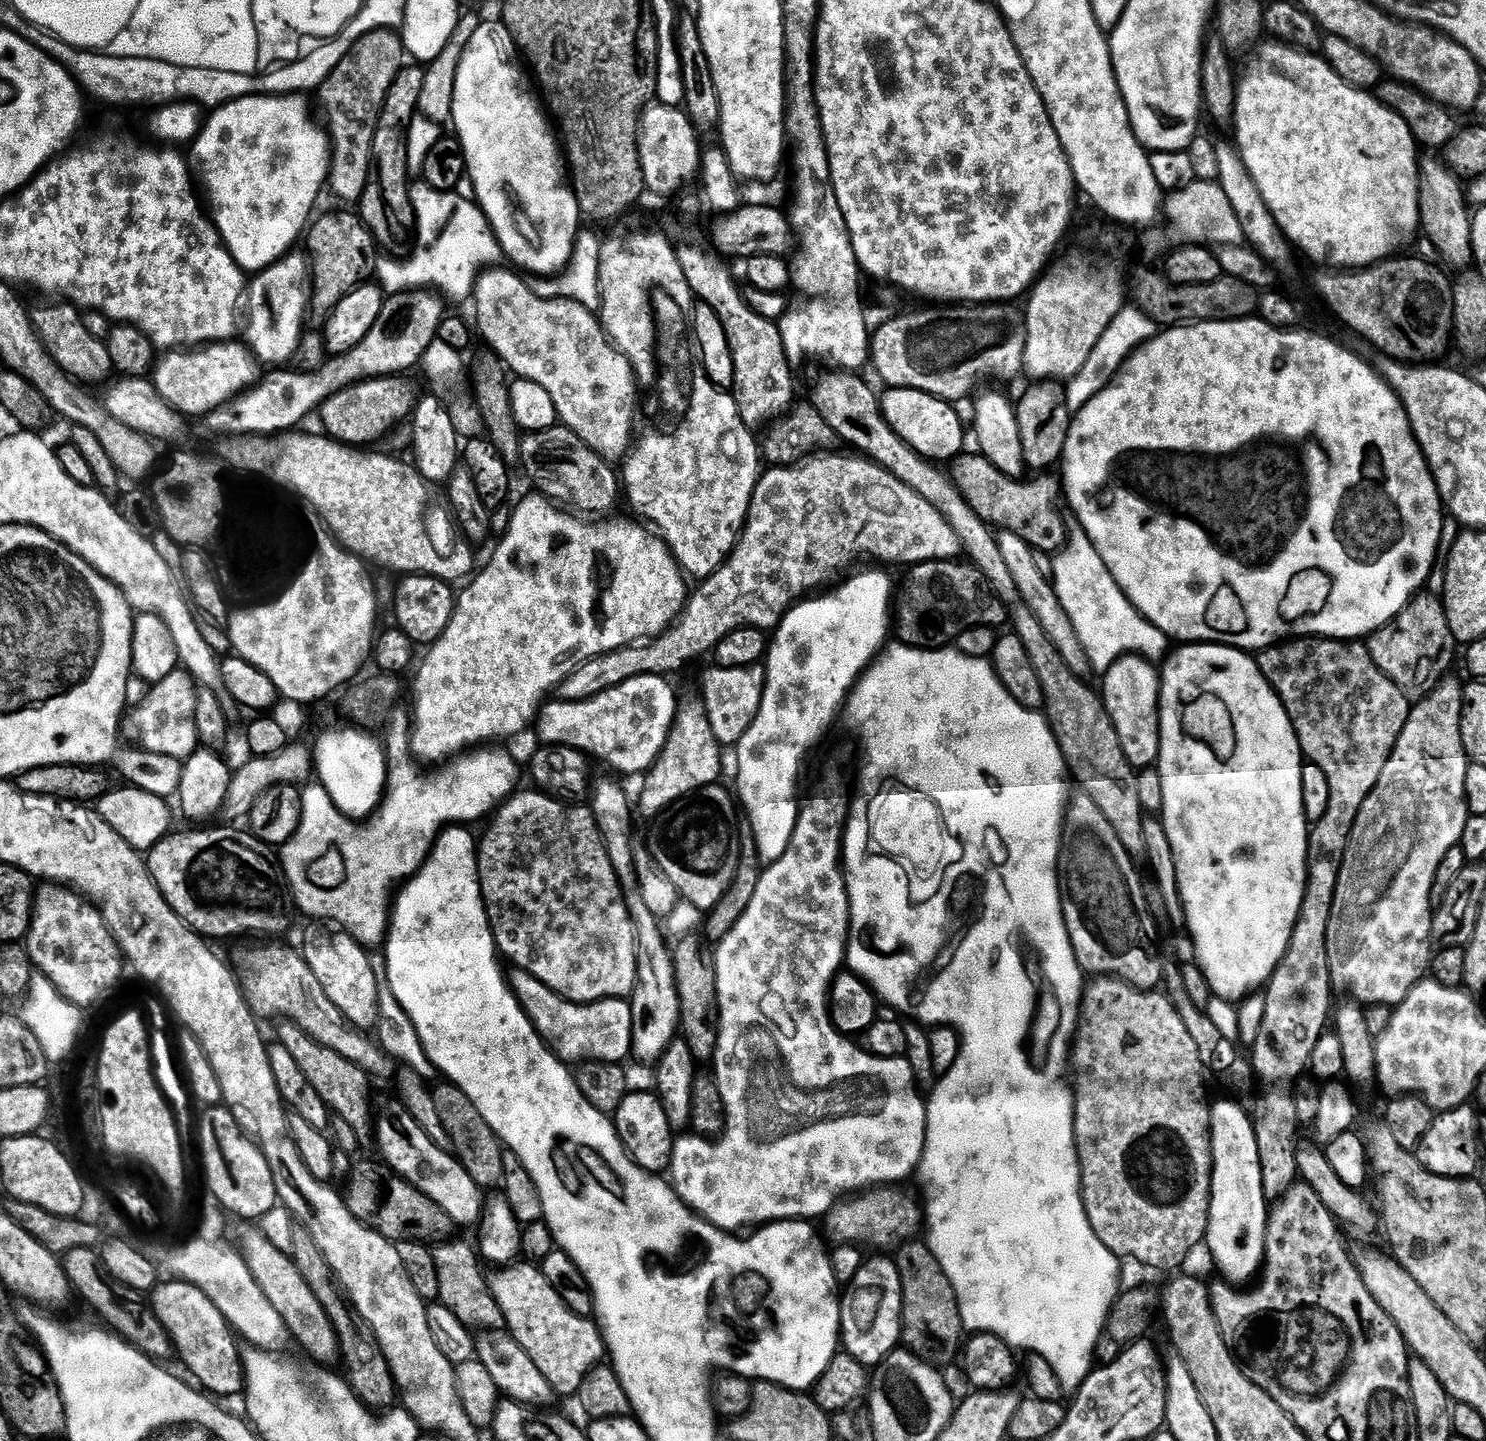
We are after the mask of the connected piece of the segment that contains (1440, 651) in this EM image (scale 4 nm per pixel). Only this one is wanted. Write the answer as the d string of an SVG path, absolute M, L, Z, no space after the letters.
M1420 594L1409 599L1408 605L1392 623L1373 632L1366 640L1368 655L1375 664L1382 664L1388 670L1388 677L1395 684L1410 682L1418 662L1426 662L1426 658L1432 659L1432 654L1443 657L1445 647L1450 644L1448 620L1444 617L1443 603L1437 597L1435 600L1432 596L1424 595Z

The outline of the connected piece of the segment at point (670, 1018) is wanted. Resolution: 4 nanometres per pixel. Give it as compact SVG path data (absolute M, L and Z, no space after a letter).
M645 919L639 921L635 940L636 979L630 993L632 1052L640 1060L656 1062L663 1057L669 1044L677 1039L680 1027L680 999L676 994L676 979L669 945L664 945L664 940L656 929L656 920Z

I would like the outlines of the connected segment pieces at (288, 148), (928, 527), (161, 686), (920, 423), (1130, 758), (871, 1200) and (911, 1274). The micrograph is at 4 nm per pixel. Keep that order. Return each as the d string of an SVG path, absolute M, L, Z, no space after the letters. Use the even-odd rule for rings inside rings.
M303 95L295 96L243 96L237 100L229 100L220 105L211 113L212 116L203 121L202 127L191 145L192 156L194 161L194 172L204 183L204 192L208 195L207 207L210 209L210 219L216 226L216 231L220 234L220 239L224 242L224 247L227 248L233 259L236 260L236 265L243 268L245 273L257 274L265 268L283 259L293 251L292 248L296 244L296 239L305 235L306 229L309 227L310 221L313 219L312 211L316 208L316 199L320 196L320 191L325 191L328 184L328 173L332 167L332 145L330 137L323 127L316 125L316 120L312 117L312 108L304 101Z
M812 454L800 461L795 466L772 466L761 475L756 481L756 489L752 495L752 501L748 507L748 518L744 522L744 531L741 532L739 540L736 541L735 547L728 555L728 559L717 570L714 575L709 576L707 580L699 585L700 589L696 593L687 597L684 610L680 613L675 624L667 632L655 637L639 646L630 648L619 648L613 652L607 652L601 656L595 656L593 660L588 660L584 664L576 667L575 672L571 672L564 681L558 686L558 696L562 700L589 700L614 686L622 686L622 682L630 682L630 678L639 676L662 676L667 677L668 672L676 672L679 668L684 667L695 656L704 656L713 651L716 643L726 634L730 634L739 628L758 628L761 630L775 629L783 616L788 613L793 604L805 599L808 595L817 593L823 584L837 583L846 573L848 568L862 560L880 560L886 564L908 564L915 566L920 563L929 563L937 560L954 560L960 552L960 543L962 538L959 531L953 526L953 523L938 509L937 506L931 505L918 493L911 490L910 487L898 481L889 471L880 467L877 463L869 459L861 458L859 455L852 456L828 456L832 454Z
M177 670L147 689L148 697L136 712L136 728L140 731L142 748L156 755L166 755L183 762L197 751L198 739L195 724L197 683L188 672Z
M888 388L885 396L879 397L878 405L883 420L894 434L908 444L908 447L928 462L951 462L965 451L964 430L951 403L939 400L925 392L913 388Z
M1129 654L1115 660L1102 676L1104 711L1116 731L1121 755L1136 770L1153 767L1160 755L1160 678L1148 664L1145 657Z
M876 1186L859 1196L839 1201L826 1217L831 1234L842 1244L872 1242L876 1246L888 1246L894 1240L913 1239L923 1225L923 1207L900 1190L896 1186Z
M904 1242L894 1255L894 1263L900 1275L900 1285L904 1291L904 1311L908 1317L902 1320L902 1340L907 1351L913 1356L921 1358L932 1358L936 1352L936 1344L928 1337L928 1332L924 1328L948 1328L953 1320L954 1303L952 1288L948 1285L948 1280L941 1274L940 1267L936 1259L932 1257L932 1251L928 1249L927 1243ZM936 1296L940 1296L942 1310L936 1310L936 1314L930 1312L930 1302L937 1302ZM916 1304L916 1308L912 1308ZM950 1316L950 1317L949 1317ZM908 1343L908 1344L907 1344Z

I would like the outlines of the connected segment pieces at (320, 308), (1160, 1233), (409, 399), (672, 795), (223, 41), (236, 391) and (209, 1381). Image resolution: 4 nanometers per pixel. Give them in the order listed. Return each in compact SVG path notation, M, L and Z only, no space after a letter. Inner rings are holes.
M336 212L333 216L324 216L320 221L318 220L306 232L306 241L308 240L306 260L310 265L310 312L312 316L314 314L324 318L331 314L342 298L349 296L355 288L360 287L362 282L371 277L368 275L372 272L372 259L376 256L378 244L373 240L371 232L364 227L364 221L360 219L359 215L352 213L351 216L348 212Z
M1100 978L1095 982L1097 984L1089 983L1083 993L1078 1027L1070 1048L1070 1068L1076 1071L1073 1138L1076 1140L1076 1163L1080 1166L1080 1198L1084 1201L1084 1213L1094 1234L1100 1239L1100 1245L1113 1256L1137 1260L1148 1268L1176 1268L1199 1244L1201 1247L1202 1225L1206 1220L1206 1212L1202 1207L1202 1184L1200 1188L1200 1135L1203 1132L1205 1135L1210 1128L1210 1104L1204 1101L1206 1069L1200 1063L1195 1044L1175 1005L1163 991L1139 990L1113 978Z
M404 374L394 376L378 376L375 380L362 380L351 384L346 390L334 394L318 409L318 417L324 423L323 431L331 439L338 440L349 446L372 446L375 440L380 440L391 428L407 421L416 411L418 395L416 384Z
M679 701L676 721L668 733L668 740L660 750L656 763L648 769L643 777L644 789L640 792L640 812L649 818L655 818L686 796L699 793L701 788L711 788L720 776L720 752L722 746L717 743L710 730L708 715L704 710L704 701Z
M136 4L128 20L116 28L114 38L108 42L108 52L120 52L120 56L143 56L147 60L161 60L181 69L201 68L216 70L223 68L256 68L256 64L268 64L268 60L292 60L292 38L284 38L280 48L272 48L272 38L268 38L268 52L264 52L264 44L260 44L260 52L252 52L252 56L260 56L260 60L252 60L248 52L244 52L244 44L256 36L256 32L268 32L272 28L256 28L256 24L268 24L256 20L256 4Z
M221 342L201 347L199 350L172 350L167 353L164 361L157 363L154 368L154 383L156 395L161 396L171 408L183 412L185 417L207 417L209 412L223 408L225 404L237 399L245 390L251 389L261 379L261 365L256 356L243 343Z
M164 1280L156 1287L152 1300L154 1314L159 1324L172 1338L183 1364L193 1376L202 1380L205 1391L220 1396L236 1394L244 1386L244 1364L240 1362L235 1333L231 1325L224 1322L217 1303L194 1284L181 1280ZM190 1318L196 1320L192 1321ZM200 1324L206 1327L196 1333Z

